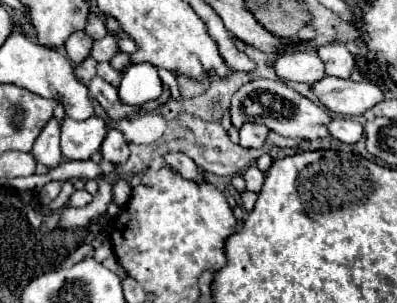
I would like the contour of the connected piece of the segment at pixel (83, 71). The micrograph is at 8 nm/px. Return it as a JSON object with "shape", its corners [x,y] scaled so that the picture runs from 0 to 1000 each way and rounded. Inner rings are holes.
{"shape":[[[224,185],[224,191],[214,191],[194,224],[189,224],[189,244],[194,244],[194,257],[204,264],[204,271],[224,271],[239,244],[244,244],[244,231],[239,231],[239,218],[244,218],[244,205]]]}

